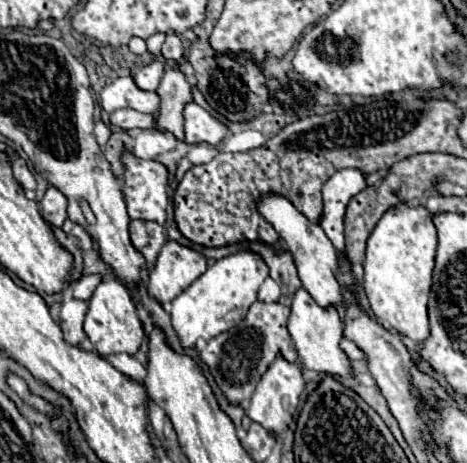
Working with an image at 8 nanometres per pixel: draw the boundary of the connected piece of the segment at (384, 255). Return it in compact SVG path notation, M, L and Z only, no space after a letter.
M397 204L389 208L369 236L363 260L365 294L375 318L421 346L423 340L429 338L427 300L433 284L437 250L437 230L431 216L433 214L423 206L409 208L407 204Z

